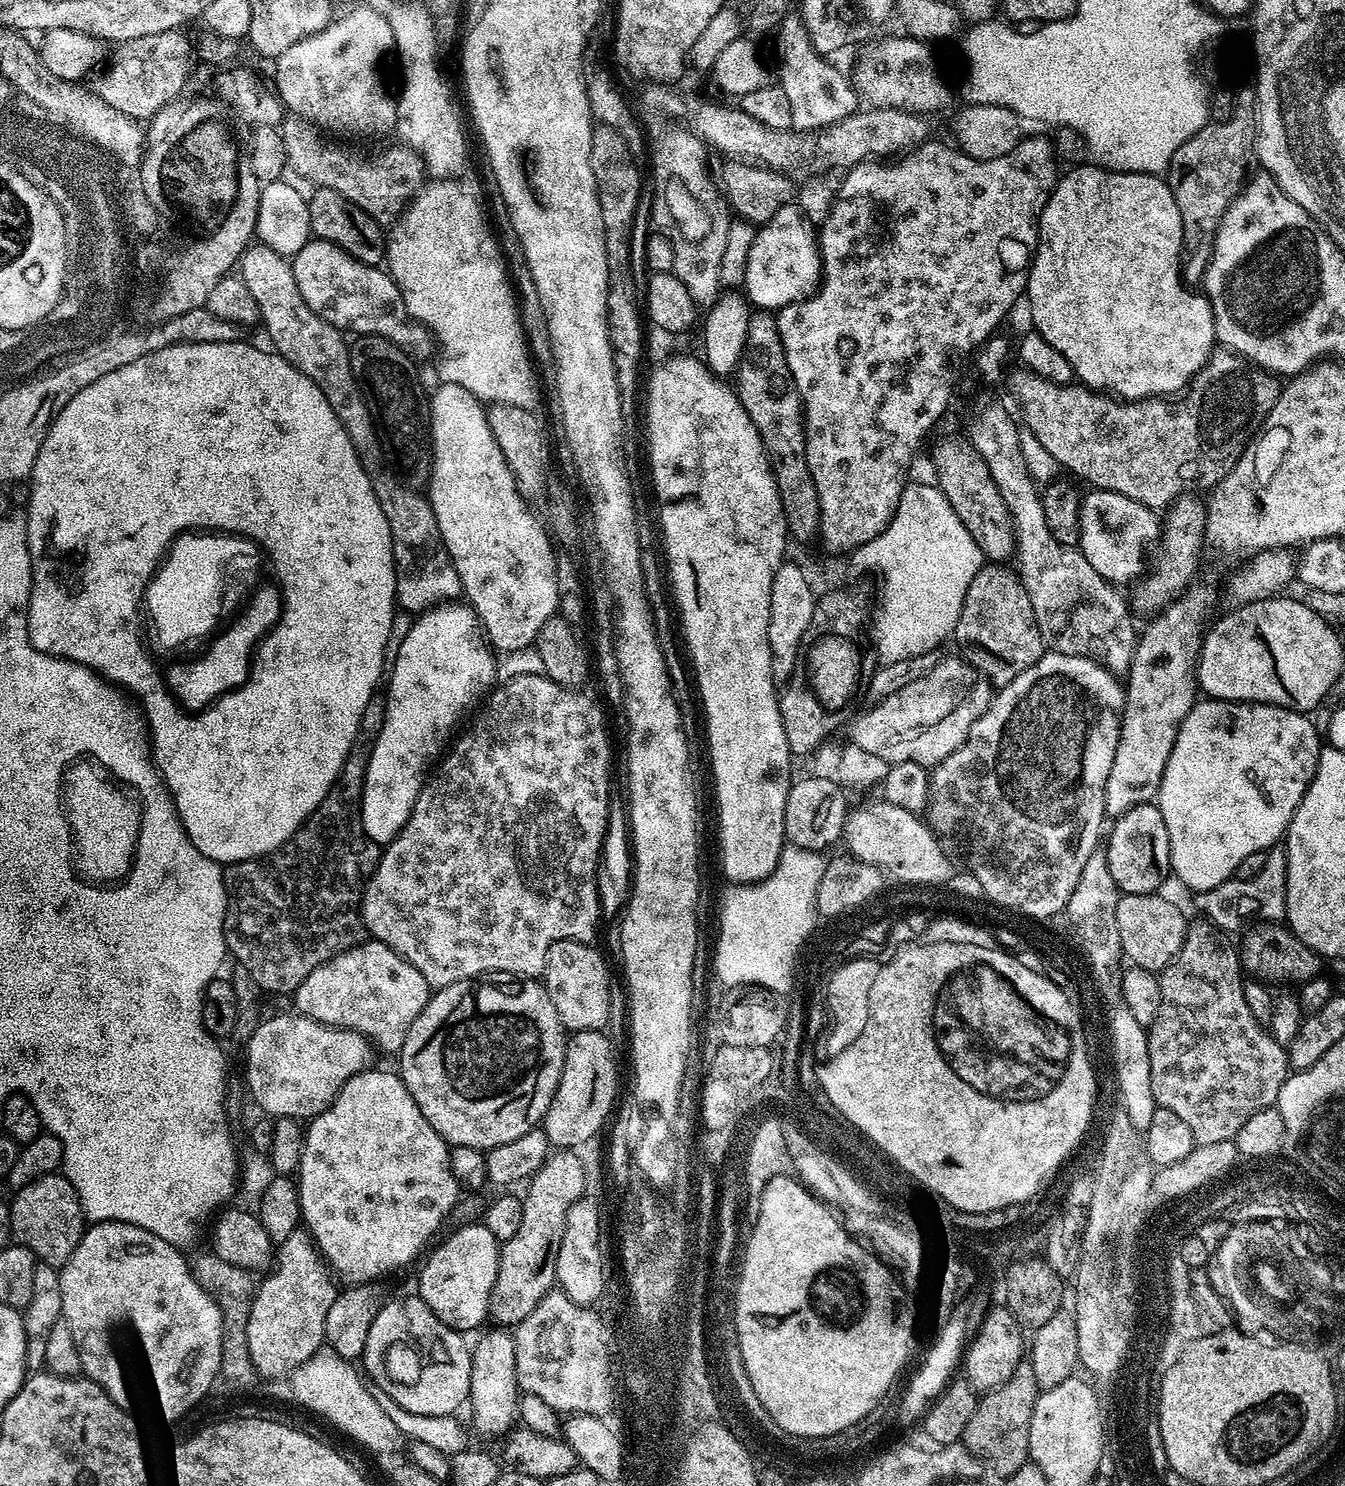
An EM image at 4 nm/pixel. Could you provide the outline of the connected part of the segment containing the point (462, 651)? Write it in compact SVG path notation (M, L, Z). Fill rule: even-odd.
M444 602L417 615L398 652L397 661L390 665L392 685L386 691L388 701L384 725L372 746L372 757L364 779L364 796L360 800L362 826L368 837L381 846L388 845L412 817L412 807L426 783L425 777L420 775L436 755L439 757L445 751L444 743L452 727L463 718L464 711L471 704L478 703L480 699L481 703L497 683L494 652L479 616L467 603L456 603L460 602Z

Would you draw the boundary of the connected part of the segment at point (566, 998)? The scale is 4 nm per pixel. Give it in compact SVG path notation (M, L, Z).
M563 940L554 942L548 951L542 983L554 1002L554 1010L558 1010L558 1018L569 1033L607 1029L608 1015L612 1012L612 992L608 989L608 968L594 949L592 944Z

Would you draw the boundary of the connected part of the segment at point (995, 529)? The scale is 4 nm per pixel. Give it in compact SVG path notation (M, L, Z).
M944 440L937 446L932 456L932 464L936 467L935 483L950 502L954 514L958 514L962 526L966 526L970 538L974 538L974 542L983 550L985 557L992 562L1007 561L1004 559L1007 556L1009 559L1014 552L1012 516L978 450L974 450L971 443L963 443Z

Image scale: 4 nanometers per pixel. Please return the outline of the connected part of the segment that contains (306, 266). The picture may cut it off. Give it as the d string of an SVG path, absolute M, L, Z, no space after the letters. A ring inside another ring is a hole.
M317 239L308 241L293 257L292 273L303 300L328 324L341 330L374 331L375 335L386 337L407 352L426 347L428 340L430 344L428 330L408 319L401 291L381 267L360 263L336 244Z

